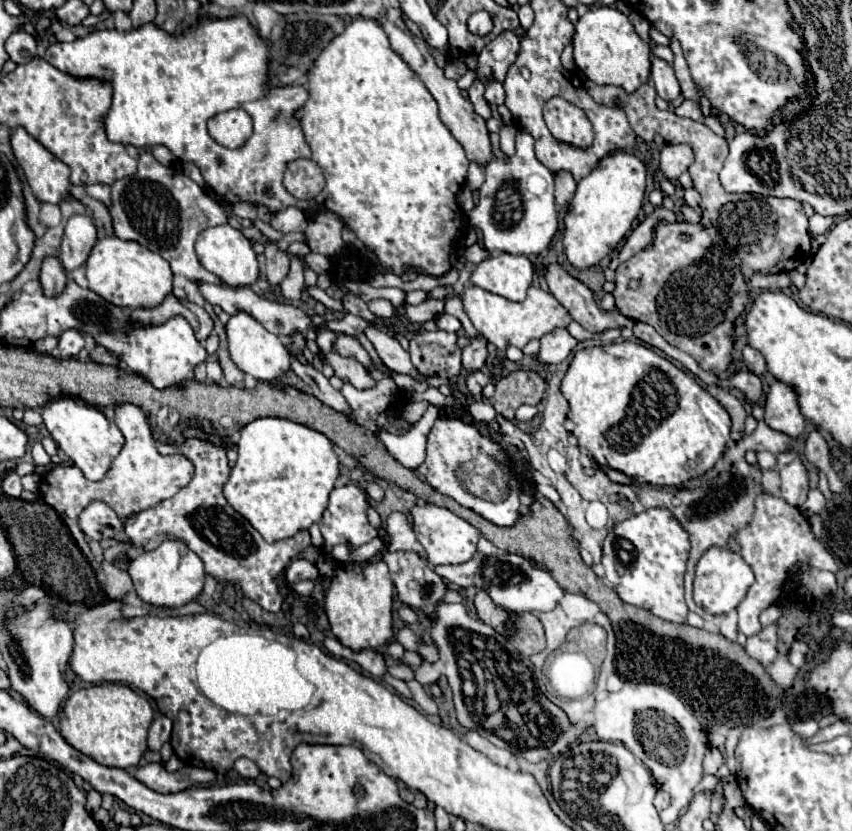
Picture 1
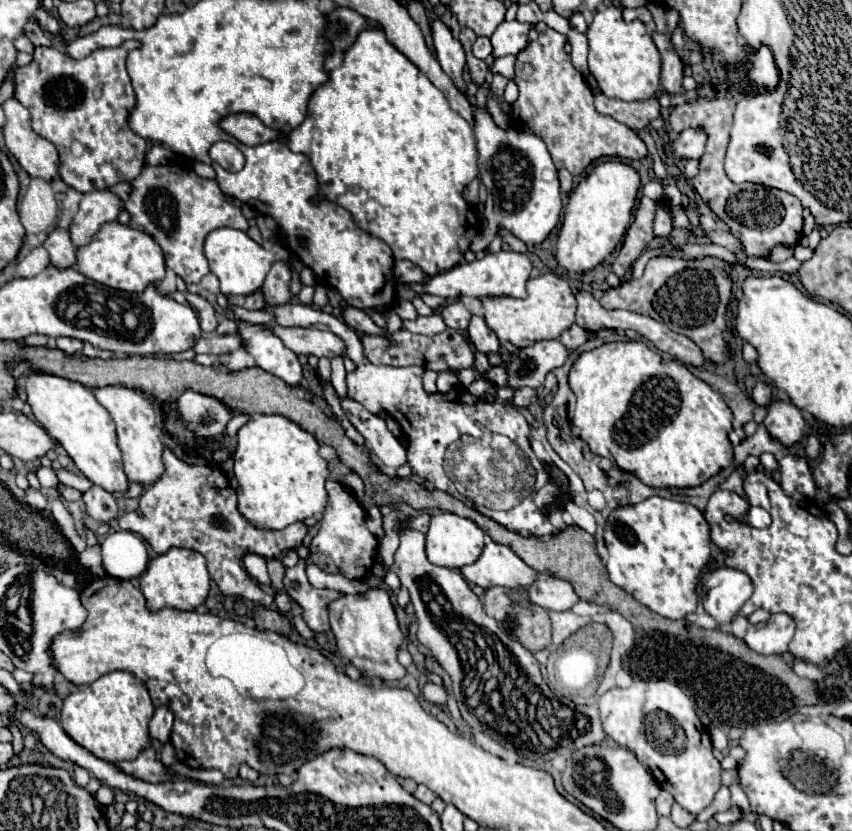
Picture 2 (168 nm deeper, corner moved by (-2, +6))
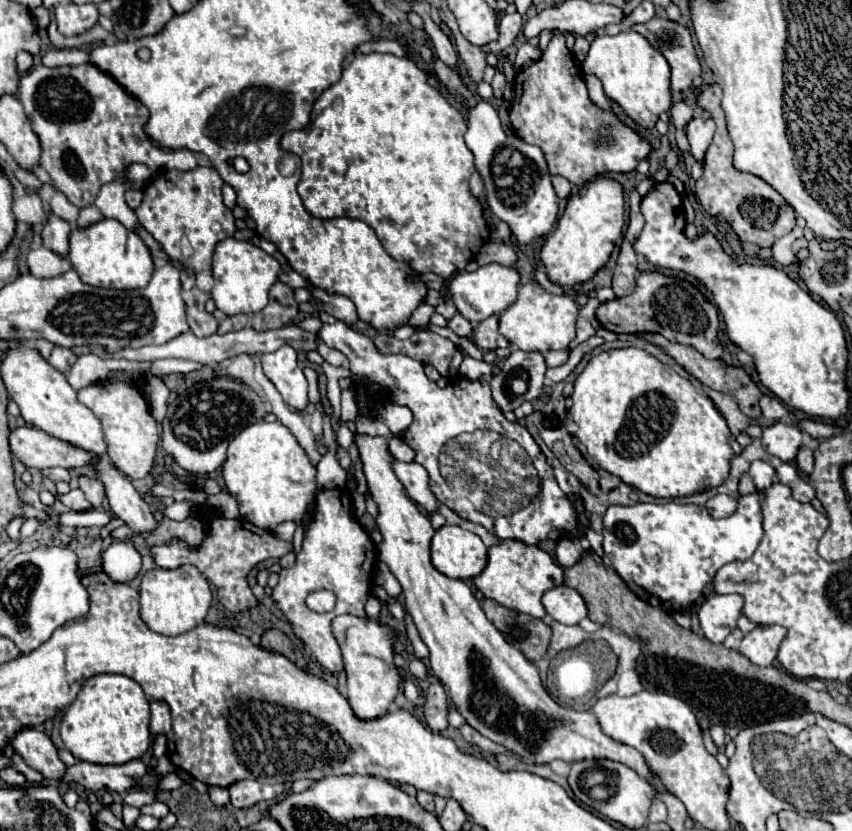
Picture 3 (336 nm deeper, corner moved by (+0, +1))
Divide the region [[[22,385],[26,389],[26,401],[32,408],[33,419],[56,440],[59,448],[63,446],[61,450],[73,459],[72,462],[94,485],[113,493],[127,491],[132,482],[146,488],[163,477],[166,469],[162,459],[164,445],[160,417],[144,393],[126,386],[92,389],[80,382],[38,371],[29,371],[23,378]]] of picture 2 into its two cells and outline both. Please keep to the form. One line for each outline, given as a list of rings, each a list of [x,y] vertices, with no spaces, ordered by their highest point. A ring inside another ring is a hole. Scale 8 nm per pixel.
[[[29,371],[23,378],[22,385],[26,389],[26,401],[32,408],[33,419],[56,440],[59,448],[63,446],[61,450],[73,459],[72,462],[76,464],[82,474],[91,480],[94,485],[107,490],[107,492],[127,491],[130,483],[127,481],[127,475],[124,472],[115,422],[113,422],[109,411],[95,399],[93,389],[83,386],[80,382],[38,371]]]
[[[104,386],[94,388],[95,399],[105,407],[115,422],[118,447],[122,455],[124,472],[129,483],[141,484],[145,488],[155,484],[165,473],[162,459],[164,445],[162,443],[162,427],[160,417],[155,412],[152,401],[144,393],[126,388],[126,386]]]

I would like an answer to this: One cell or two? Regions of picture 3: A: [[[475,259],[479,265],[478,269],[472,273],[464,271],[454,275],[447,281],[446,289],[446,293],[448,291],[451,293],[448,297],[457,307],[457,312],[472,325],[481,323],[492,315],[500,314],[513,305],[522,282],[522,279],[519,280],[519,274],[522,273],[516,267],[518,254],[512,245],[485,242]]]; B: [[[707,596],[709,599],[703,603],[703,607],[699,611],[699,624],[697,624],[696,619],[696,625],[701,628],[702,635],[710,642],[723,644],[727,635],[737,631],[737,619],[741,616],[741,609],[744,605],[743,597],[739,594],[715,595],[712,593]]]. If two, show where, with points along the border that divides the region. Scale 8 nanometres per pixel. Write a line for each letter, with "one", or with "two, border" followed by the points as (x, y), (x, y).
A: two, border (479, 266), (490, 262), (498, 262), (505, 266), (513, 265), (515, 267)
B: one

